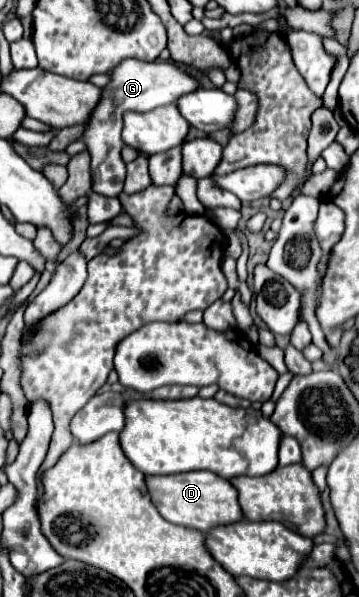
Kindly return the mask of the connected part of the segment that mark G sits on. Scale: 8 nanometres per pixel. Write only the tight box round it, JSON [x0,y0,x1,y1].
[83,59,201,197]

